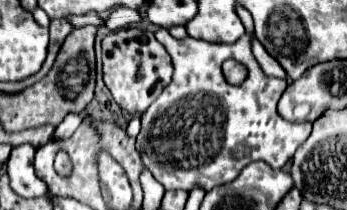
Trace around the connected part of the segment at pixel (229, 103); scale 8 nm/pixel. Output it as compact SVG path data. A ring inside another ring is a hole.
M165 28L157 30L155 32L155 38L165 46L165 50L169 52L171 60L173 60L173 66L175 66L175 74L173 74L173 82L165 88L165 92L149 106L149 110L143 112L141 116L141 132L137 136L137 150L143 158L143 164L145 168L155 176L157 182L161 182L165 186L165 190L193 190L193 188L203 188L203 190L211 190L215 186L221 186L225 182L231 182L239 176L239 172L255 162L255 160L265 160L271 168L277 168L281 170L287 160L295 154L295 150L307 140L309 132L311 132L311 124L289 124L287 120L283 120L277 112L277 102L279 102L279 96L285 92L287 88L287 82L285 80L279 80L279 78L269 78L265 76L265 72L261 70L261 66L257 64L253 52L251 52L251 34L243 34L241 40L237 40L235 44L211 44L211 42L205 42L205 40L195 40L195 38L183 38L183 40L177 40L173 38ZM227 58L233 58L237 60L239 64L243 64L247 68L247 78L241 86L233 86L225 80L223 72L221 72L221 64L227 60ZM203 96L213 96L213 104L217 104L217 114L215 114L215 150L199 150L199 166L189 166L189 158L191 156L185 156L187 158L187 168L183 166L173 166L171 162L165 160L165 128L161 126L161 118L165 116L165 112L175 106L177 102L181 100L195 100L195 98L203 98Z

